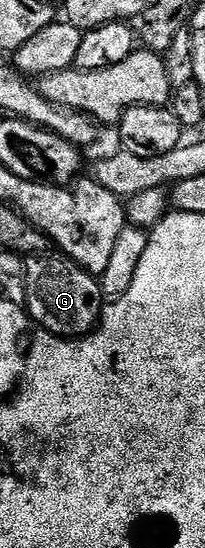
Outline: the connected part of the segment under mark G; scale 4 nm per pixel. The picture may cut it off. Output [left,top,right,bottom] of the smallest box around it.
[24,254,106,340]

